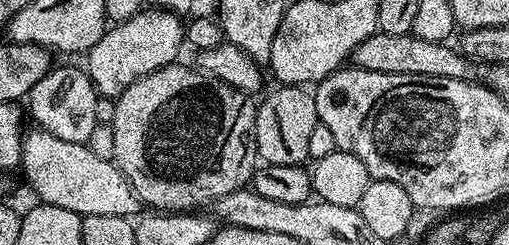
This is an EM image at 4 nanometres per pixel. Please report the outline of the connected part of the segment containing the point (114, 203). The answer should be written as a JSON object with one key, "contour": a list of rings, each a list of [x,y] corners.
{"contour":[[[41,128],[27,133],[22,140],[21,173],[26,173],[30,186],[39,194],[47,206],[68,208],[83,216],[124,216],[137,215],[140,203],[130,182],[111,160],[100,160],[89,145],[80,142],[60,140],[52,132]]]}

